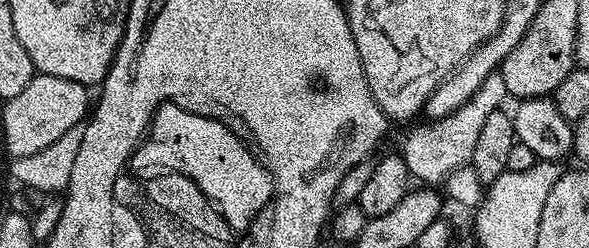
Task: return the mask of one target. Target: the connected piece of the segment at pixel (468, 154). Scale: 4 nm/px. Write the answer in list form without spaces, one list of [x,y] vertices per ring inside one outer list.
[[[502,71],[494,72],[482,83],[481,90],[474,92],[473,98],[465,106],[459,107],[453,114],[417,127],[406,138],[401,149],[403,161],[406,162],[412,179],[427,186],[437,186],[444,183],[453,170],[470,165],[478,135],[485,126],[485,119],[489,118],[489,114],[498,111],[507,99]]]

